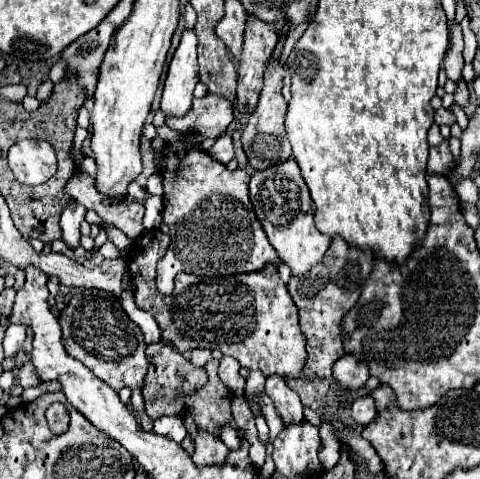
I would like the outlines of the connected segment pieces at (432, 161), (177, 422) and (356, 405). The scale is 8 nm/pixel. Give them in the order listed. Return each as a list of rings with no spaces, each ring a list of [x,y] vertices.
[[[443,140],[439,146],[433,146],[429,150],[429,164],[427,164],[429,172],[449,174],[453,168],[455,168],[455,160],[449,152],[449,140]]]
[[[159,418],[159,420],[155,422],[153,432],[155,432],[155,434],[161,434],[161,436],[165,436],[165,438],[177,442],[177,444],[181,444],[181,440],[183,440],[185,434],[187,434],[181,418]]]
[[[371,394],[357,398],[357,400],[353,402],[351,410],[353,410],[353,418],[355,418],[355,422],[357,422],[359,426],[367,426],[367,424],[373,420],[375,412],[377,412],[377,410],[375,410],[375,400],[373,400]]]

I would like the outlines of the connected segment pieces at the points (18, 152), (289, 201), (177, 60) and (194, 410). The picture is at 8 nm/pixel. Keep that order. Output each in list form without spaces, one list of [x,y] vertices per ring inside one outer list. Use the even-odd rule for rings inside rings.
[[[21,140],[9,150],[9,166],[21,184],[47,182],[57,168],[55,152],[45,140]]]
[[[293,156],[281,164],[253,172],[249,182],[249,196],[271,246],[277,250],[279,258],[291,268],[293,274],[303,274],[321,262],[331,244],[331,238],[321,234],[313,222],[313,200]]]
[[[183,30],[181,42],[173,54],[165,78],[161,100],[161,110],[165,112],[165,116],[181,116],[189,110],[193,100],[193,88],[197,82],[197,34],[195,30]]]
[[[217,360],[207,362],[205,370],[207,370],[209,380],[195,394],[185,396],[185,412],[193,416],[197,426],[219,436],[217,426],[233,422],[233,416],[231,416],[233,394],[225,388],[223,382],[219,382],[217,366],[219,366]]]

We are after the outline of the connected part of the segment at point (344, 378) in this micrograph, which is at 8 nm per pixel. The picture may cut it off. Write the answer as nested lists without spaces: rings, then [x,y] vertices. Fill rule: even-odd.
[[[345,354],[335,362],[333,376],[343,388],[359,390],[365,386],[367,378],[369,378],[369,366],[367,366],[367,362],[359,360],[357,356]]]

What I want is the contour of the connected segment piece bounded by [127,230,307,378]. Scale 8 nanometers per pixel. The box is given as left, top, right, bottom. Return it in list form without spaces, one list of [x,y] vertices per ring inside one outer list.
[[[147,230],[127,252],[127,268],[135,286],[135,302],[141,310],[153,314],[161,328],[163,342],[169,342],[169,346],[181,354],[195,348],[217,348],[225,356],[239,360],[243,368],[259,370],[265,376],[279,374],[283,378],[295,378],[301,374],[307,362],[305,336],[299,328],[297,306],[287,292],[287,284],[279,278],[277,266],[269,264],[253,274],[243,272],[223,278],[179,274],[175,278],[175,290],[167,298],[155,286],[157,262],[165,256],[167,246],[167,234],[161,230]]]

